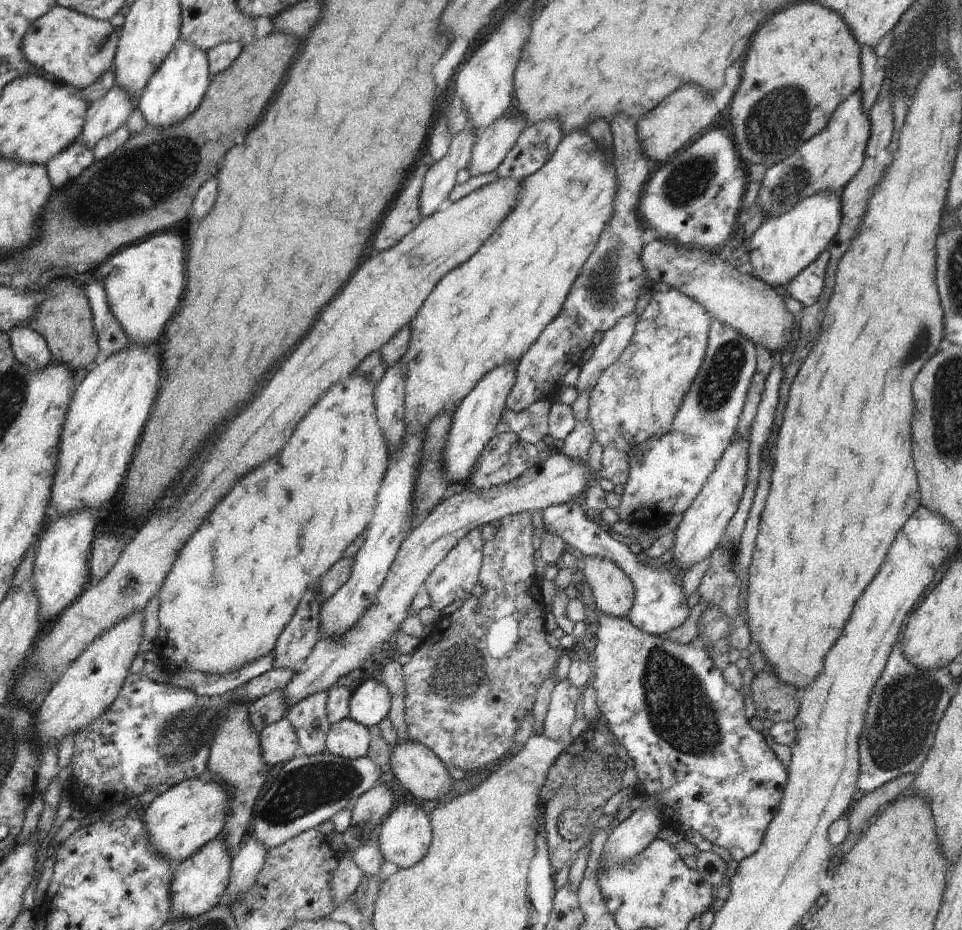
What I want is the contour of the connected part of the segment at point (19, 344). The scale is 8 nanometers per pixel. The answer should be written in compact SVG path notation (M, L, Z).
M28 324L18 326L8 333L10 345L18 364L29 372L40 372L52 363L44 338Z

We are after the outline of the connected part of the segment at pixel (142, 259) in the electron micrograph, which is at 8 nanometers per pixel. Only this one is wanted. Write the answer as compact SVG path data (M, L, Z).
M157 233L123 247L97 269L102 278L110 311L124 328L129 341L150 344L160 338L164 324L178 308L180 294L184 290L187 240L174 233Z

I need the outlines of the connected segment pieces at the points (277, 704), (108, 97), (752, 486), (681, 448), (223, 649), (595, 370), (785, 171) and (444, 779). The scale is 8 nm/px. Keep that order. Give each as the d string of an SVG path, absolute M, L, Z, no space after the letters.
M274 690L274 692L270 692L270 694L250 703L248 716L250 716L252 728L258 733L264 730L266 726L280 722L287 716L284 690Z
M114 84L103 98L90 104L78 141L94 149L102 136L108 136L127 124L128 117L135 108L137 104L134 104L132 94Z
M777 364L772 366L768 379L766 380L765 390L761 397L761 402L757 409L755 422L750 436L750 448L748 450L748 472L746 472L746 488L743 496L754 498L759 484L760 462L762 448L766 444L766 438L770 434L770 426L774 420L774 412L780 400L779 391L782 378L784 378L785 366Z
M714 318L710 324L702 366L700 366L694 382L692 382L692 388L684 396L682 406L678 408L676 416L672 420L672 428L664 436L648 438L646 442L642 442L627 459L629 464L628 482L624 484L622 504L616 509L620 521L631 522L642 527L656 528L670 521L672 516L684 514L688 511L688 508L708 481L708 476L716 470L716 464L718 464L724 450L734 437L740 416L742 416L742 410L744 410L746 404L750 382L752 382L756 370L755 343Z
M270 460L264 466L252 470L252 474L246 474L236 484L236 488L232 488L232 492L228 496L224 496L224 502L218 502L214 506L214 510L208 514L208 518L204 518L204 524L198 528L198 532L192 536L192 540L184 546L184 550L180 552L174 568L164 578L164 583L158 594L158 598L160 598L159 626L157 641L153 644L153 651L157 655L157 659L167 668L169 681L170 676L180 674L180 672L202 672L202 674L220 674L224 676L224 674L229 674L241 668L244 664L250 664L250 662L273 652L282 630L290 623L300 600L302 600L302 596L304 596L304 592L309 589L306 576L304 576L304 566L298 562L300 542L298 542L298 536L296 536L296 526L294 526L294 522L290 522L290 516L284 510L288 506L288 492L286 492L284 486L278 486L280 482L284 482L282 476L280 476L280 470L282 468L278 466L278 460Z
M632 310L628 316L620 318L616 322L616 326L612 326L610 330L606 330L606 333L599 336L594 345L593 356L581 364L582 371L574 387L575 396L579 394L592 395L598 378L632 341L638 319L636 311Z
M856 90L838 104L822 132L804 142L795 154L784 158L783 162L768 167L756 198L764 218L776 218L784 212L790 212L798 202L818 192L843 191L864 163L870 130L869 114L862 108L862 90Z
M398 738L396 740L395 745L390 748L389 762L392 774L398 778L406 790L410 791L414 797L420 798L420 800L436 802L444 794L448 794L450 788L452 788L452 778L455 773L446 770L446 766L442 764L432 750L416 740L412 740L412 738L406 738L406 740Z

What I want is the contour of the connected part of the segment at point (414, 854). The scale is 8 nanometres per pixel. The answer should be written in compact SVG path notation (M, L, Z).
M400 804L385 817L377 831L378 848L383 859L396 864L398 869L410 868L424 858L432 842L432 826L429 815L415 804Z

